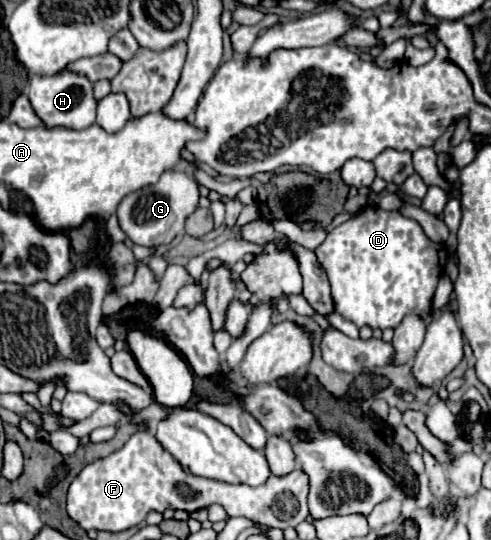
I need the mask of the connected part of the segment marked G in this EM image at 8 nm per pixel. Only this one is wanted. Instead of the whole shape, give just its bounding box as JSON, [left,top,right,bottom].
[116,171,200,247]

